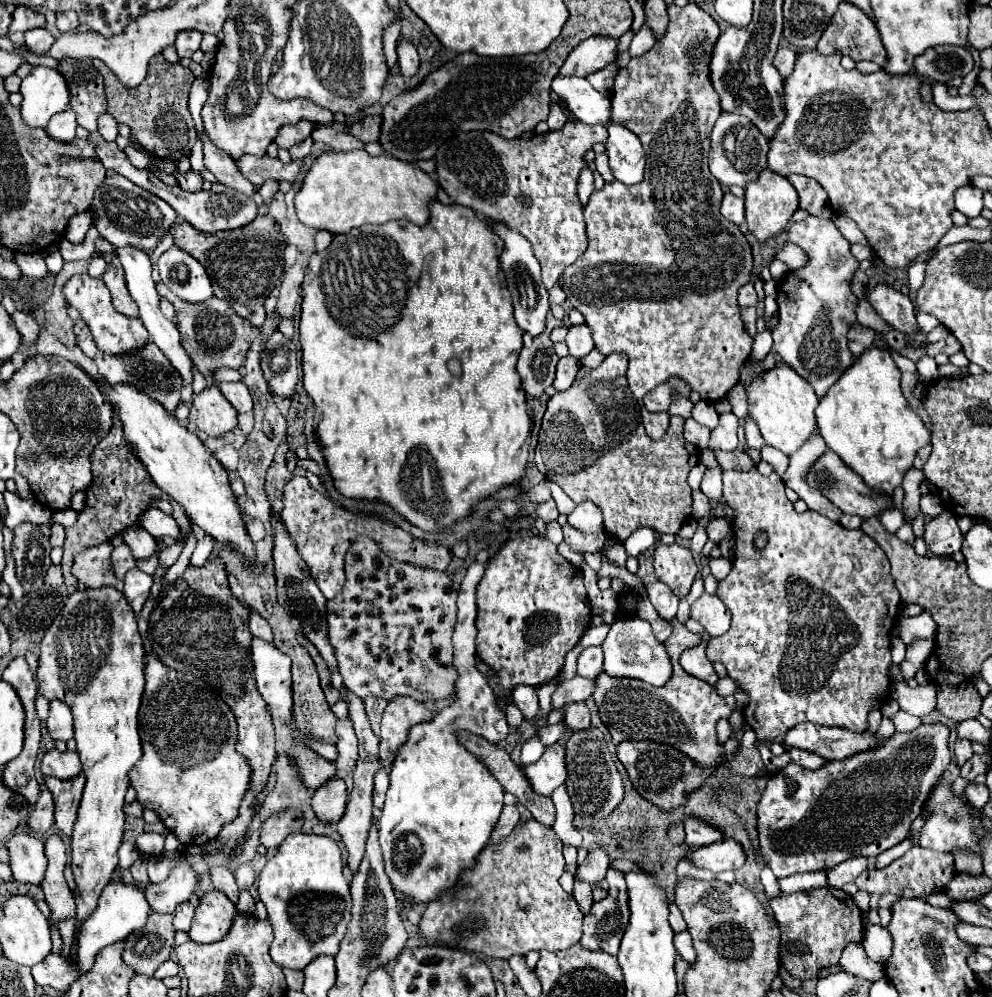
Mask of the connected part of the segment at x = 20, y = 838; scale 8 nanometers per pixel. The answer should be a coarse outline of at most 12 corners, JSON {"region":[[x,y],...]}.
{"region":[[16,833],[6,841],[12,877],[40,885],[48,863],[42,839]]}

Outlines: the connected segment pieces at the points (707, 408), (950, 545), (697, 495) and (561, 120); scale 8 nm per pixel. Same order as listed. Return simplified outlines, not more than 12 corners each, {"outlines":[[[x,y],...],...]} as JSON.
{"outlines":[[[706,399],[694,405],[692,419],[710,431],[718,425],[718,413]],[[950,511],[926,523],[924,541],[934,555],[960,551],[964,535]],[[702,491],[694,495],[692,515],[696,521],[708,517],[710,503]],[[559,104],[550,105],[548,127],[550,131],[561,130],[566,117]]]}

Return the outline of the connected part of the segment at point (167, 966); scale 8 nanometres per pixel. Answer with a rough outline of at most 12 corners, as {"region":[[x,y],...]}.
{"region":[[168,959],[154,973],[156,979],[178,975],[178,965]]}

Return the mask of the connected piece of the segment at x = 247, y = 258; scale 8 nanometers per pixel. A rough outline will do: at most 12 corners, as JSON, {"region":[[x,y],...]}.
{"region":[[272,217],[174,245],[198,259],[214,295],[252,325],[282,277],[286,243]]}

